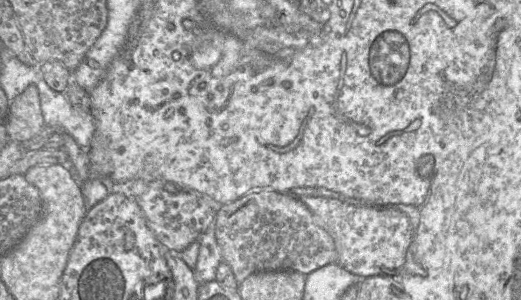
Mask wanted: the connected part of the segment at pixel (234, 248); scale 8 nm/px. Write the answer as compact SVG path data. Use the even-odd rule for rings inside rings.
M262 191L225 204L215 219L215 235L222 259L231 267L238 284L253 273L262 271L297 271L304 275L338 262L335 242L330 233L297 198L276 191Z

